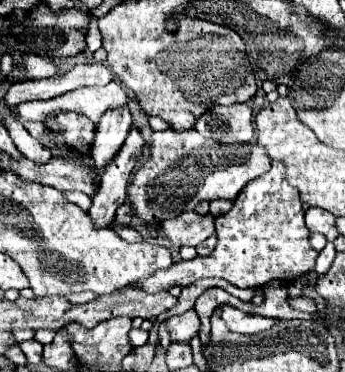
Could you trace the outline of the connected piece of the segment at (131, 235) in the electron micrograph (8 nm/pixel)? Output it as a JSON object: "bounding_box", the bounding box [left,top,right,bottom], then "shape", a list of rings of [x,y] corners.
{"bounding_box":[110,222,144,242],"shape":[[[114,222],[110,224],[110,228],[112,228],[120,238],[124,238],[126,242],[142,242],[142,240],[144,240],[144,238],[142,238],[142,234],[140,234],[136,228],[130,228],[130,226],[120,228],[120,226],[116,226]]]}

